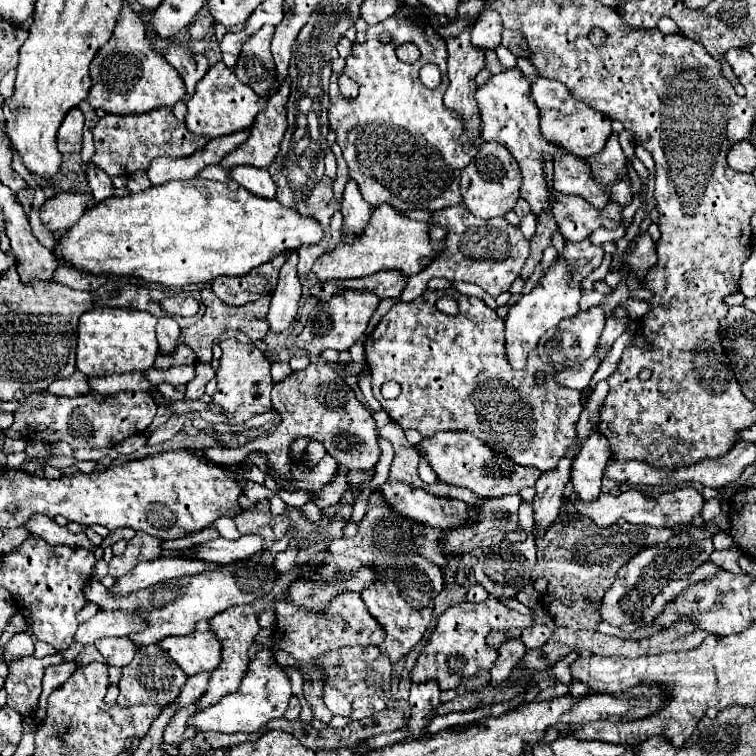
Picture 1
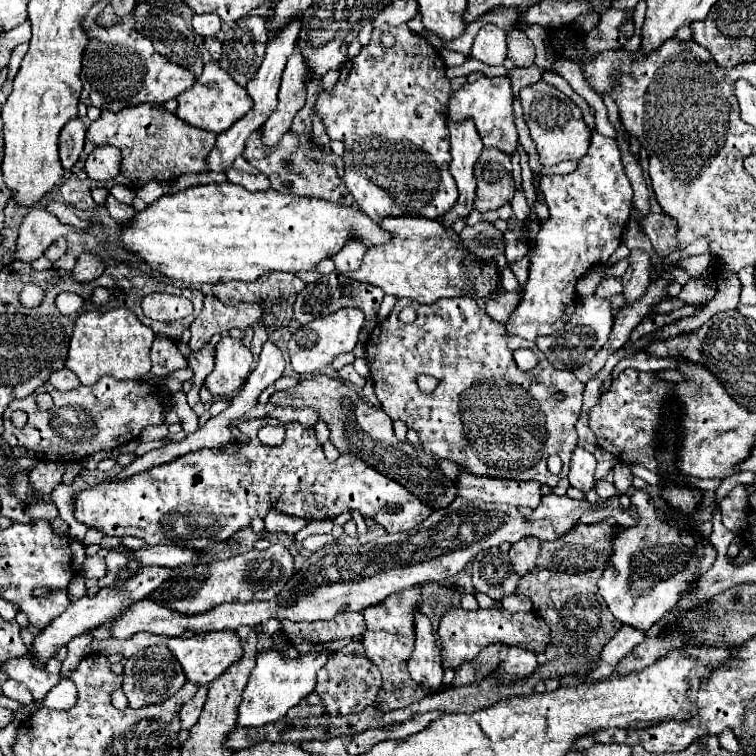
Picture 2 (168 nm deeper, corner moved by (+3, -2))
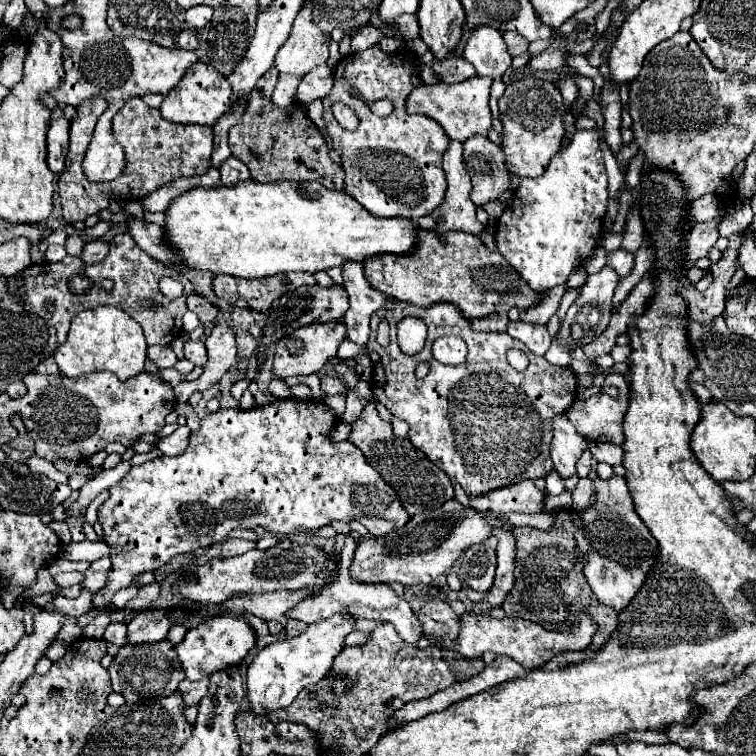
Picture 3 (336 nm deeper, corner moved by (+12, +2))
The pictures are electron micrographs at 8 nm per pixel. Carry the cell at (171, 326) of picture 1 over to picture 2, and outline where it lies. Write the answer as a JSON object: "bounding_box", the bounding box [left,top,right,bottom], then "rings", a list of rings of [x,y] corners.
{"bounding_box":[151,336,187,378],"rings":[[[157,336],[151,348],[151,374],[165,378],[175,370],[181,370],[187,366],[187,358],[177,350],[177,344],[173,344],[169,338],[165,336]]]}

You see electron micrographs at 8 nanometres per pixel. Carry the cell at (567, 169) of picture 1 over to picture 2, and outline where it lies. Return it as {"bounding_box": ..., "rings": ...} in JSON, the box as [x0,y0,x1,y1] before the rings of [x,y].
{"bounding_box":[505,132,633,340],"rings":[[[599,132],[591,134],[589,150],[583,158],[579,158],[577,170],[565,176],[541,176],[539,188],[545,204],[549,206],[549,218],[539,222],[541,228],[531,240],[533,248],[527,250],[529,280],[523,290],[523,300],[505,324],[509,334],[517,334],[525,340],[551,336],[565,326],[565,322],[573,316],[573,306],[577,302],[577,278],[587,268],[609,260],[621,244],[623,228],[633,206],[633,190],[621,166],[617,142],[601,136]]]}

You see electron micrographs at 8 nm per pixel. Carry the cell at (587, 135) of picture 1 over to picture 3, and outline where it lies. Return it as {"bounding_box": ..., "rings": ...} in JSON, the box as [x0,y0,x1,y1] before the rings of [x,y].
{"bounding_box":[500,78,564,176],"rings":[[[524,78],[506,86],[500,102],[500,116],[504,124],[502,134],[502,150],[506,154],[506,164],[510,164],[510,172],[518,176],[540,176],[544,174],[548,162],[558,154],[560,142],[564,138],[564,98],[560,98],[560,90],[550,82]]]}

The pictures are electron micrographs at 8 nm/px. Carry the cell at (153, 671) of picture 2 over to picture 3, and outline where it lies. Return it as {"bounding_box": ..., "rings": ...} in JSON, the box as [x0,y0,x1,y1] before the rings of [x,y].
{"bounding_box":[110,640,184,702],"rings":[[[168,640],[156,644],[136,644],[136,646],[122,646],[120,652],[114,656],[110,668],[112,690],[122,694],[126,702],[138,702],[144,698],[164,698],[176,692],[180,680],[184,680],[184,672],[176,658],[176,650]]]}

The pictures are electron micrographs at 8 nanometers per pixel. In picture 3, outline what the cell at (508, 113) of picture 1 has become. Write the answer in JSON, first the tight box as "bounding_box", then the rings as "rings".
{"bounding_box":[406,76,492,142],"rings":[[[474,76],[458,84],[438,82],[432,86],[418,86],[408,96],[406,110],[408,114],[424,114],[434,118],[446,130],[446,134],[458,142],[464,142],[476,134],[488,136],[488,132],[492,130],[492,112],[488,106],[490,86],[492,86],[492,80],[482,76]]]}

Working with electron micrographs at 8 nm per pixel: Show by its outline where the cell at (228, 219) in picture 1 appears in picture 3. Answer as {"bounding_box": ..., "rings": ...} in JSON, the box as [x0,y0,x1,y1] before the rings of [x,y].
{"bounding_box":[164,180,416,278],"rings":[[[254,180],[236,186],[190,188],[164,210],[164,242],[184,256],[182,268],[228,274],[236,278],[260,278],[280,272],[318,272],[340,266],[344,260],[362,262],[374,254],[406,254],[416,244],[416,228],[406,218],[378,218],[342,190],[328,190],[318,182],[258,184]]]}

